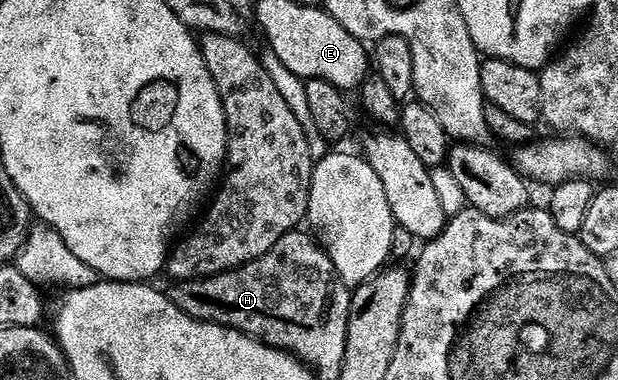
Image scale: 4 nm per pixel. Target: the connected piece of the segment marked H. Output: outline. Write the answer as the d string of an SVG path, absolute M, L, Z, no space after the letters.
M303 233L275 236L271 249L263 248L246 264L226 273L197 277L195 281L174 281L168 289L171 303L198 321L235 329L310 363L322 345L322 336L328 333L332 285L322 274L324 254L321 248Z

